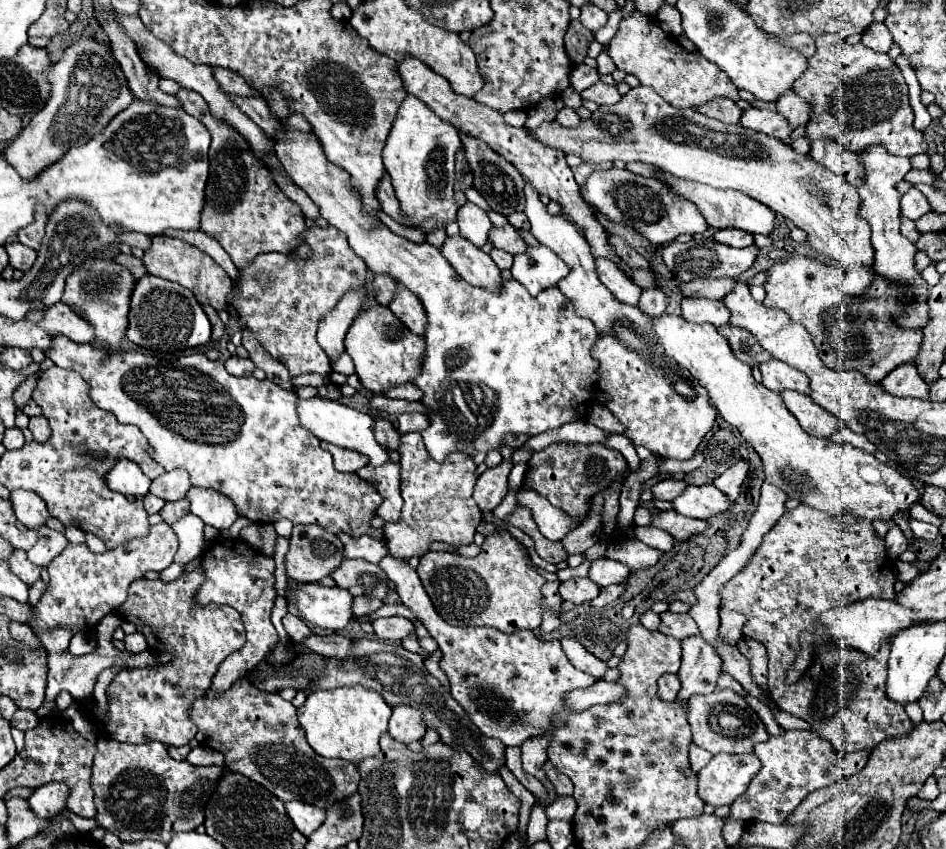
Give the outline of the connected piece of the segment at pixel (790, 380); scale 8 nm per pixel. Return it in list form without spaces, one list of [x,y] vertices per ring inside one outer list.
[[[768,359],[766,363],[760,365],[762,371],[762,385],[768,387],[770,391],[782,391],[782,389],[792,389],[798,393],[810,393],[810,379],[798,371],[796,367],[790,367],[788,363],[782,363],[780,359]]]

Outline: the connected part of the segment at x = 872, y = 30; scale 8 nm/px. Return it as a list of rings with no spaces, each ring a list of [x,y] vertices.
[[[872,23],[862,35],[862,43],[866,47],[892,47],[894,41],[884,23]]]

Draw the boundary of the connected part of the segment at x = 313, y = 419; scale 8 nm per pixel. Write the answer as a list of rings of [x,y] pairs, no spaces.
[[[312,397],[306,401],[300,399],[298,401],[298,415],[300,415],[300,423],[310,433],[314,433],[318,439],[366,455],[370,467],[376,469],[376,467],[382,467],[384,463],[390,461],[388,451],[374,439],[374,419],[370,415],[350,409],[338,401],[330,401],[330,399],[322,399],[322,397]]]

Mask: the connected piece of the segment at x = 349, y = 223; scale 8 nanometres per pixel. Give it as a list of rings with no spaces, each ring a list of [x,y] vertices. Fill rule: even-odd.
[[[274,91],[268,99],[270,111],[284,123],[284,129],[276,135],[276,155],[282,161],[290,179],[308,193],[308,197],[320,207],[320,215],[348,237],[350,247],[374,273],[386,273],[402,281],[412,293],[422,301],[428,323],[424,329],[426,351],[422,355],[420,375],[414,377],[414,385],[424,393],[422,405],[428,409],[430,427],[422,431],[424,445],[428,453],[442,461],[446,455],[460,451],[464,455],[476,457],[478,453],[500,451],[504,447],[506,435],[540,435],[544,431],[556,429],[572,419],[586,419],[592,403],[590,389],[596,385],[598,361],[590,355],[598,331],[590,319],[576,315],[574,303],[562,295],[558,287],[542,291],[538,297],[530,297],[522,283],[516,279],[504,281],[500,291],[486,291],[484,287],[474,287],[460,279],[454,267],[442,257],[440,249],[422,243],[416,245],[404,237],[394,235],[378,219],[366,219],[360,213],[360,195],[350,185],[350,175],[338,165],[324,157],[320,141],[314,133],[298,133],[286,125],[290,115],[286,101]]]

